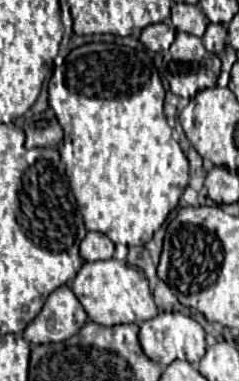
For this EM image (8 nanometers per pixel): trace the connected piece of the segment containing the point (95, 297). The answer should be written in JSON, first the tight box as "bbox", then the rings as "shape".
{"bbox":[72,258,158,326],"shape":[[[116,258],[84,262],[76,278],[72,280],[72,292],[84,306],[88,318],[100,326],[116,326],[132,322],[138,324],[158,314],[152,292],[148,288],[148,278],[140,270],[128,266],[128,262]]]}

